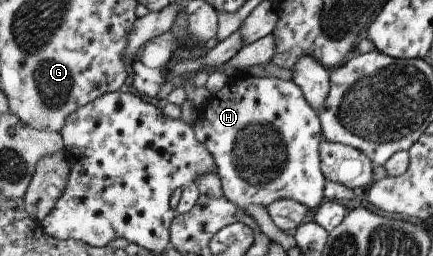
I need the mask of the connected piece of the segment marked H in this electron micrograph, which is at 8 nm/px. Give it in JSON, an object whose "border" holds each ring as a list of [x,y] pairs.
{"border":[[[244,71],[225,80],[223,87],[196,111],[196,119],[191,123],[195,139],[205,147],[215,163],[225,199],[238,208],[252,205],[267,207],[276,199],[291,199],[306,208],[315,209],[324,200],[322,191],[326,182],[319,159],[322,133],[319,118],[303,99],[301,90],[292,79],[255,77]]]}

